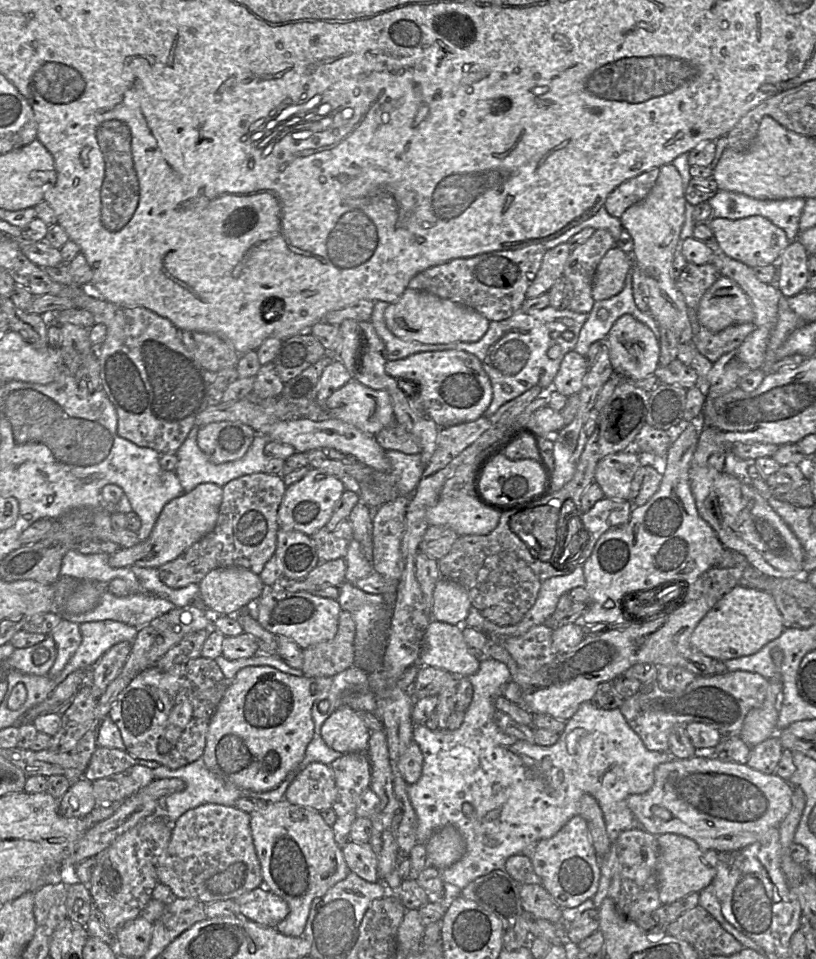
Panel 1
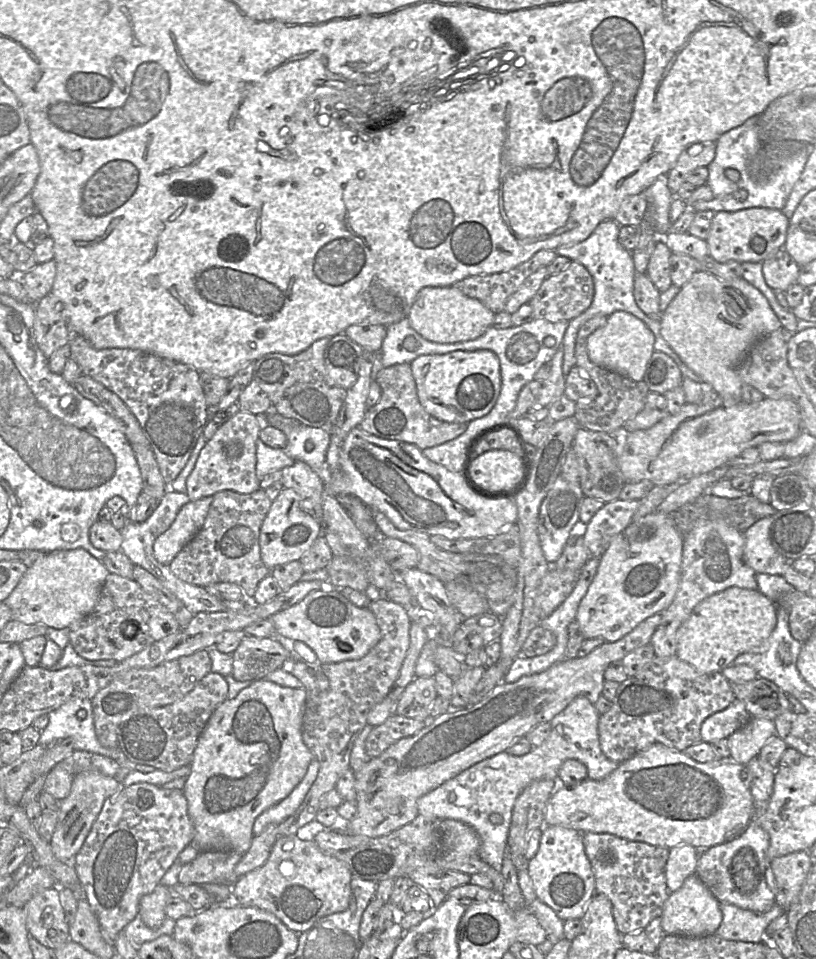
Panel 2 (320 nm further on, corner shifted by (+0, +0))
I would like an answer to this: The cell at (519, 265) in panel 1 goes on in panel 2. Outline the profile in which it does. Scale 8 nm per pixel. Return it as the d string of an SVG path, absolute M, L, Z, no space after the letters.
M540 250L530 259L508 271L469 276L455 286L466 296L479 300L494 314L504 311L508 298L525 279L542 266L548 266L557 256L554 250Z

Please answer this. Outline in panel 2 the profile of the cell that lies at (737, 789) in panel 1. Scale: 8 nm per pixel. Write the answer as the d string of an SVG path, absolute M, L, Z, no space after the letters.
M656 743L620 763L601 780L586 778L572 786L558 784L546 805L544 824L563 826L580 833L609 833L667 849L690 845L701 850L738 837L754 818L755 803L747 765L732 760L699 763L685 752Z

